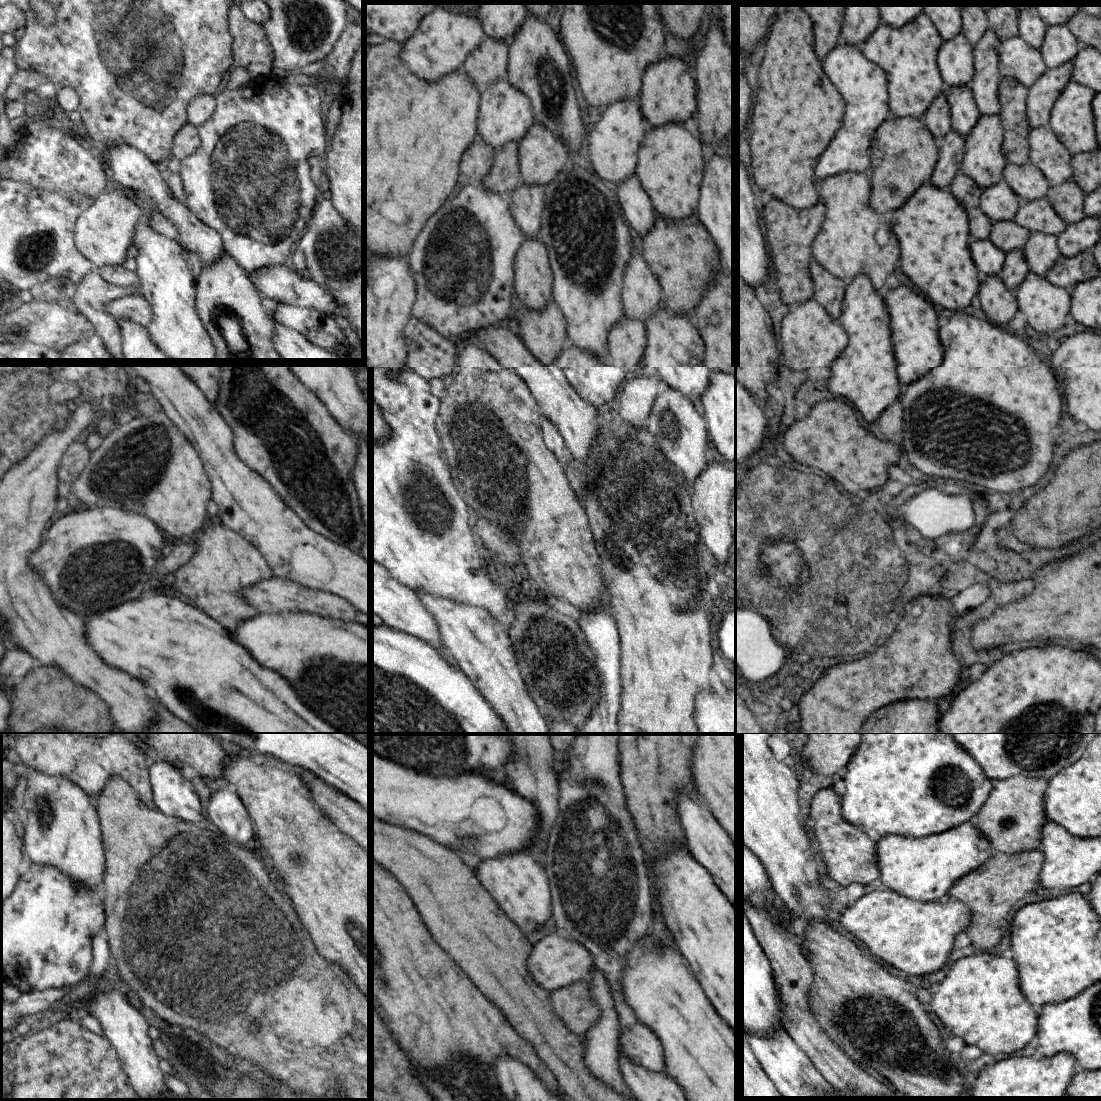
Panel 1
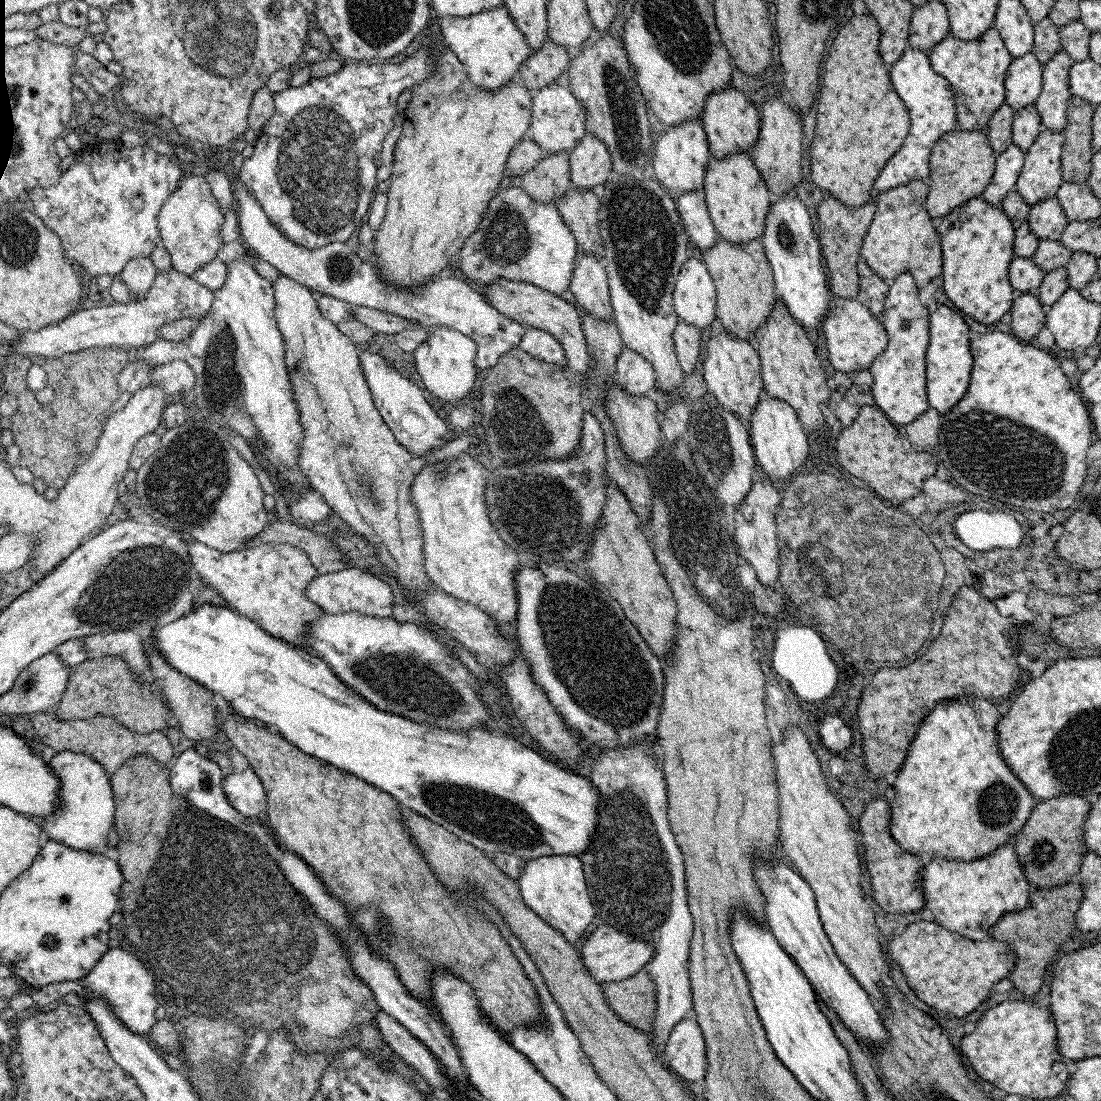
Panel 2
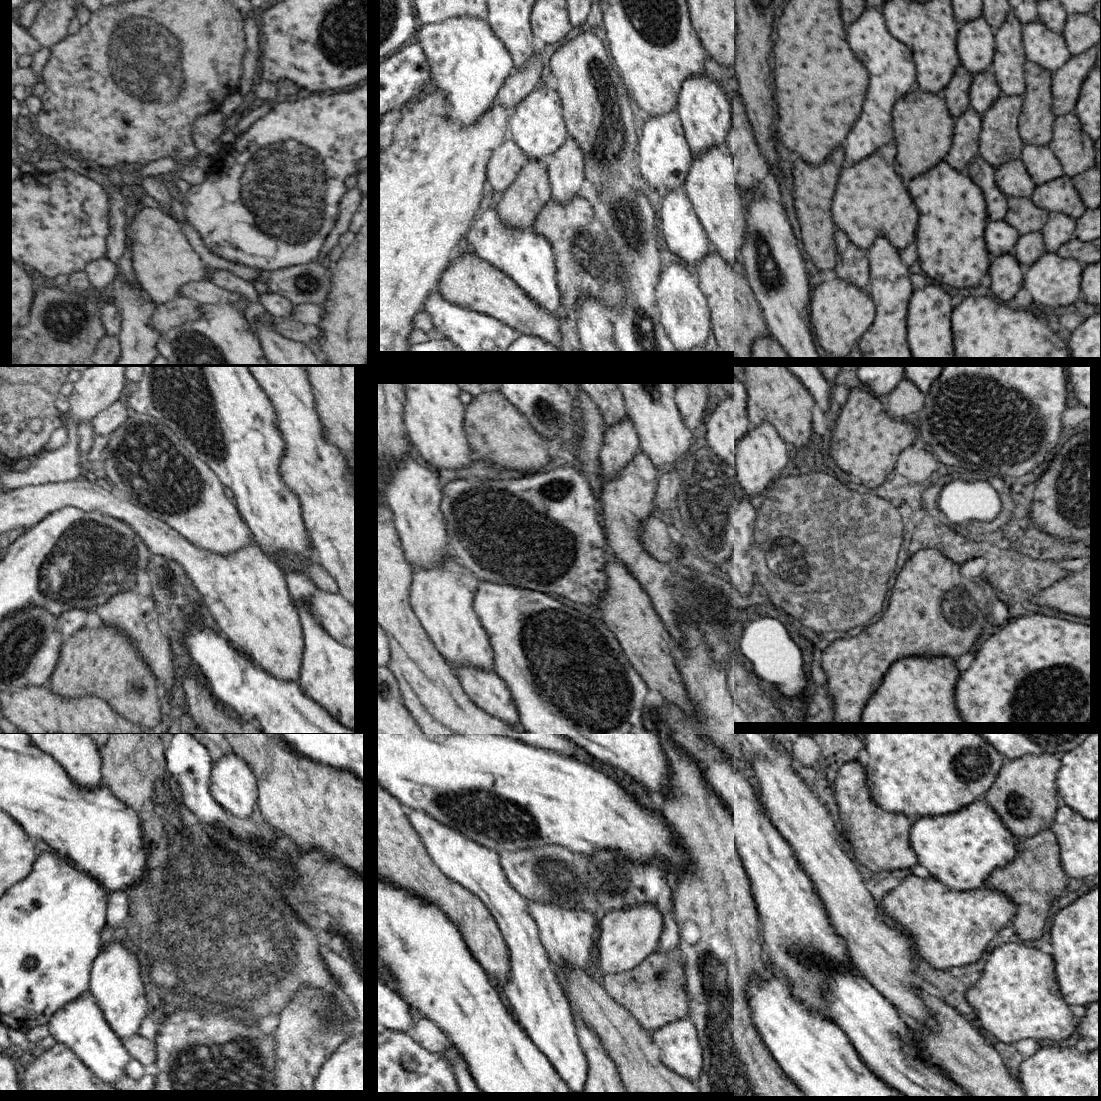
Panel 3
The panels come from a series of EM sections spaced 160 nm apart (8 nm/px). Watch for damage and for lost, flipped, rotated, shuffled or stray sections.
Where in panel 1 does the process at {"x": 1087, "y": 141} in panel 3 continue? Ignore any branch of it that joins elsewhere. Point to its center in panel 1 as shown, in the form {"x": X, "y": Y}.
{"x": 1047, "y": 153}

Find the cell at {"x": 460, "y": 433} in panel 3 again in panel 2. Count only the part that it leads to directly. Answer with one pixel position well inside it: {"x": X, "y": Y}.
{"x": 446, "y": 362}

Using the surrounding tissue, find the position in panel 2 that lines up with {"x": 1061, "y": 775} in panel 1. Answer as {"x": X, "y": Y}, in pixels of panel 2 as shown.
{"x": 1091, "y": 803}

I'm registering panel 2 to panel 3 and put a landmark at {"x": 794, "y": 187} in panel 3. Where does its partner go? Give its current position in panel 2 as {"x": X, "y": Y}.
{"x": 832, "y": 214}

